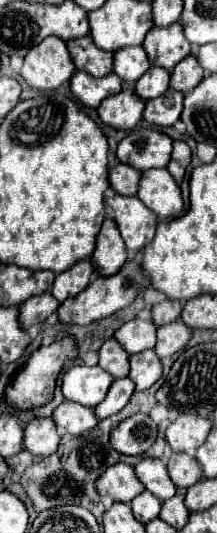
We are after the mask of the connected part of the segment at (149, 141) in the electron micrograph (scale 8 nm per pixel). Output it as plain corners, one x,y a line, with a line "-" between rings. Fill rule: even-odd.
153,129
131,131
117,147
117,159
125,165
135,167
137,171
165,167
171,155
171,139

